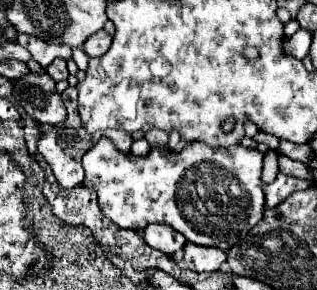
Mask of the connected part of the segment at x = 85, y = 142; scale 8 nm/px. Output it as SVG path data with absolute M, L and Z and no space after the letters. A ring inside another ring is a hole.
M69 86L63 94L63 102L67 106L67 120L63 126L55 126L51 128L47 134L41 136L39 140L39 152L45 156L45 160L49 162L57 182L63 186L63 188L75 188L75 186L81 186L83 184L83 178L85 178L85 170L83 170L83 164L81 164L81 158L85 152L89 152L89 148L93 148L93 144L103 138L103 134L89 134L83 124L81 124L81 118L79 118L79 110L77 110L77 88Z

